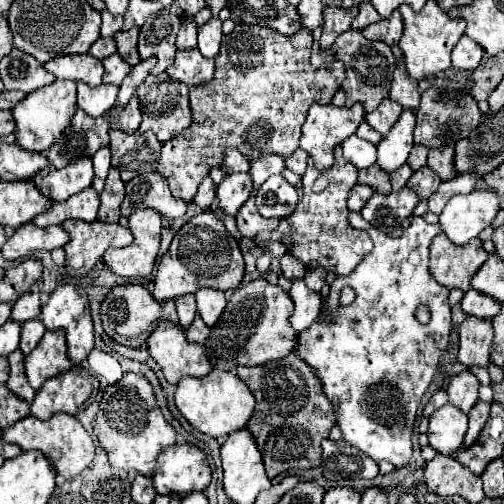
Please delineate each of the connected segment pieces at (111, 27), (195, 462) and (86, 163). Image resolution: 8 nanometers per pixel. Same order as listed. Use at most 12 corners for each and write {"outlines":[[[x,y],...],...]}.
{"outlines":[[[102,11],[102,35],[112,37],[122,29],[122,15]],[[196,445],[162,449],[156,493],[206,491],[212,479]],[[92,157],[52,169],[40,191],[64,201],[92,185]]]}

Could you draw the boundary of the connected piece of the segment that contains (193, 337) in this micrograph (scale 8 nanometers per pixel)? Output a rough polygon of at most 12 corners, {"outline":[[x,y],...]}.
{"outline":[[200,315],[186,329],[188,341],[204,343],[210,327]]}

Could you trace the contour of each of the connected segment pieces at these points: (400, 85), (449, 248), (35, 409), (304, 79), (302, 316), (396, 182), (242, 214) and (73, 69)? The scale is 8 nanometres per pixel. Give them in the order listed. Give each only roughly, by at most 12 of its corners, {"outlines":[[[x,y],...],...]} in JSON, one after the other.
{"outlines":[[[404,59],[396,63],[390,99],[416,109],[428,79],[410,79]],[[480,239],[430,245],[430,271],[448,289],[470,289],[488,259]],[[74,367],[36,391],[32,415],[76,415],[96,387],[96,377]],[[238,23],[188,131],[158,173],[190,203],[224,147],[298,149],[341,61],[314,69],[312,33]],[[292,283],[292,327],[300,333],[320,315],[322,297]],[[408,163],[390,175],[392,189],[400,191],[414,171]],[[248,199],[236,213],[238,231],[254,237],[276,229],[276,219],[264,219]],[[60,55],[44,65],[56,79],[102,83],[104,65],[86,55]]]}

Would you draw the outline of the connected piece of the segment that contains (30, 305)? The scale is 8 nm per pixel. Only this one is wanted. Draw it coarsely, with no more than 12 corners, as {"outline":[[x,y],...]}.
{"outline":[[40,289],[26,291],[12,307],[12,321],[40,317]]}

